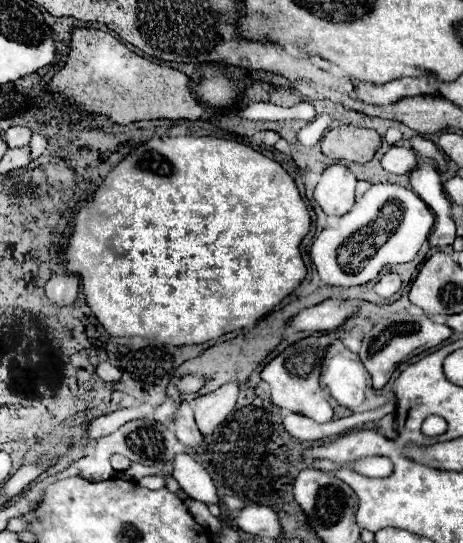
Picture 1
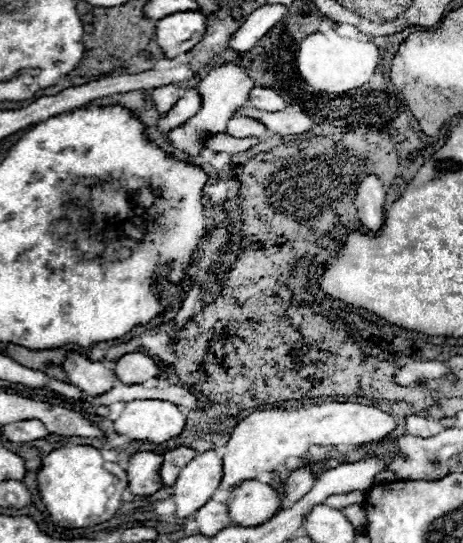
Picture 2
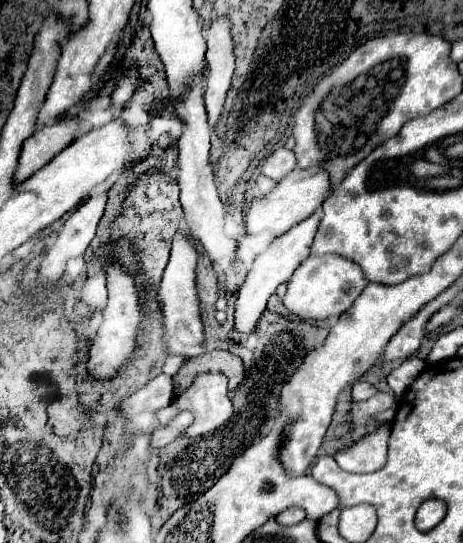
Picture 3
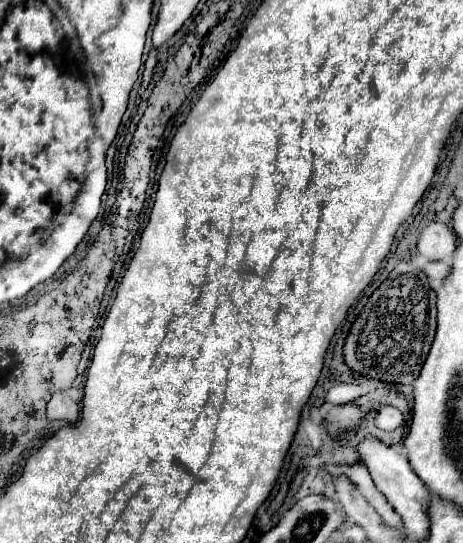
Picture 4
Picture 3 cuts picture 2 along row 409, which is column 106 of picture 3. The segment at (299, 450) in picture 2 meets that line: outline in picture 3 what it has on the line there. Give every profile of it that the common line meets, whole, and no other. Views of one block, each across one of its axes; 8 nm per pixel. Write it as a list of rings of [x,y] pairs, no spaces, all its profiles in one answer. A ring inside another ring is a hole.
[[[110,264],[106,272],[106,282],[108,282],[108,304],[104,310],[102,324],[92,338],[92,348],[90,348],[90,362],[88,370],[94,378],[112,378],[116,370],[130,358],[134,352],[136,344],[136,334],[140,326],[140,302],[138,302],[138,292],[134,286],[134,280],[130,274],[126,274],[120,266]]]

